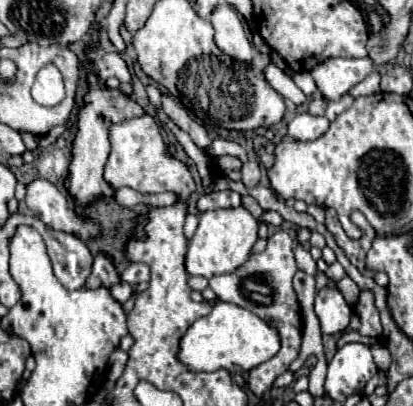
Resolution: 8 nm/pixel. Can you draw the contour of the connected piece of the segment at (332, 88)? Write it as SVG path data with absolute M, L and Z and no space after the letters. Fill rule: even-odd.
M329 58L317 64L309 74L313 76L323 98L339 100L373 70L375 68L369 58Z

